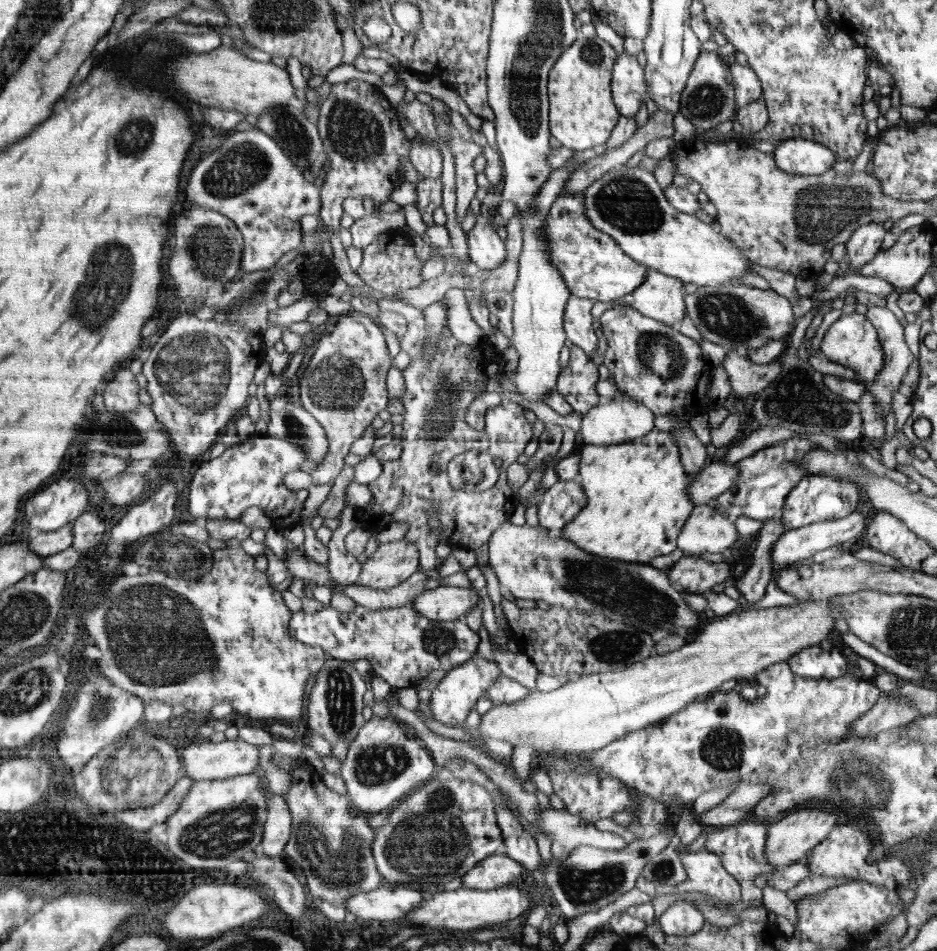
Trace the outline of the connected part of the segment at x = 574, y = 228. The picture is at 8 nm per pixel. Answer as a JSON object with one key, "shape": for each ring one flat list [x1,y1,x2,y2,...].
{"shape":[[560,190,548,210,544,238,548,238,548,250,552,250,552,263,568,284,572,296,590,298,595,302,610,302,634,293,646,281,649,270,641,262,624,254,611,235,598,230,588,218,585,191,568,194]]}

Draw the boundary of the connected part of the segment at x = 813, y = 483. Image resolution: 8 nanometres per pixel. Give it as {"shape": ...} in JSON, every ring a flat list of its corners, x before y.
{"shape":[[806,474,799,484,788,494,782,510,781,524,787,530,802,528,828,520,846,518,857,510,859,489,847,479,834,479,822,474]]}

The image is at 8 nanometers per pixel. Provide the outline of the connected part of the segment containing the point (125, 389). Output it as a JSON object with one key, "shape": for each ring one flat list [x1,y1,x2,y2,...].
{"shape":[[128,365,116,371,112,380,108,382,102,398,105,408,110,411,130,412,136,410,140,405,140,386,136,376,130,371]]}

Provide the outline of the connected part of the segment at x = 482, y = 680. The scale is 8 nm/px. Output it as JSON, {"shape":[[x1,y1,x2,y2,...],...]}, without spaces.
{"shape":[[476,652,470,661,463,662,462,665,449,670,446,676,438,682,437,687,432,691,430,716,446,726,465,726,470,710,476,707,478,698,492,688,496,680,499,680,501,672,498,662,484,659]]}

